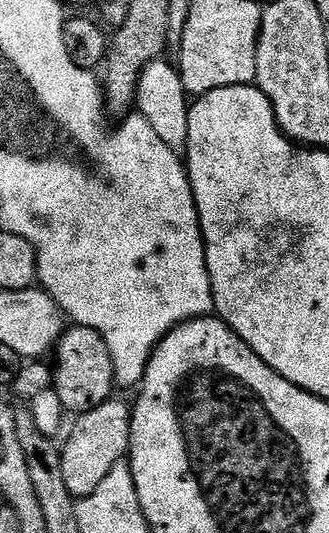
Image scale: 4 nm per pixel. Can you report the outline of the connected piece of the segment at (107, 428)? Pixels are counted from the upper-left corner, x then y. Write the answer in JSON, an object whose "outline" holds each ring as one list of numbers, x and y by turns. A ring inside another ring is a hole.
{"outline":[[115,401,102,402,101,405,93,408,88,414,78,415,76,422,79,423,72,428,67,443,62,443,63,463,61,464,61,472,65,472,65,488,69,488,69,492,76,500,93,493,97,488,97,484,101,484,101,480,105,480,105,476,109,476,109,472,113,472,113,464,122,462,128,457,131,448,132,407,128,403,126,406,123,402]]}

